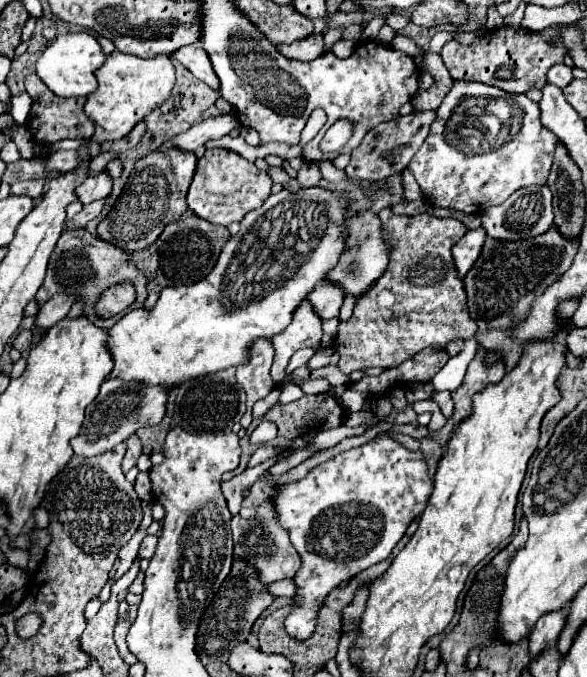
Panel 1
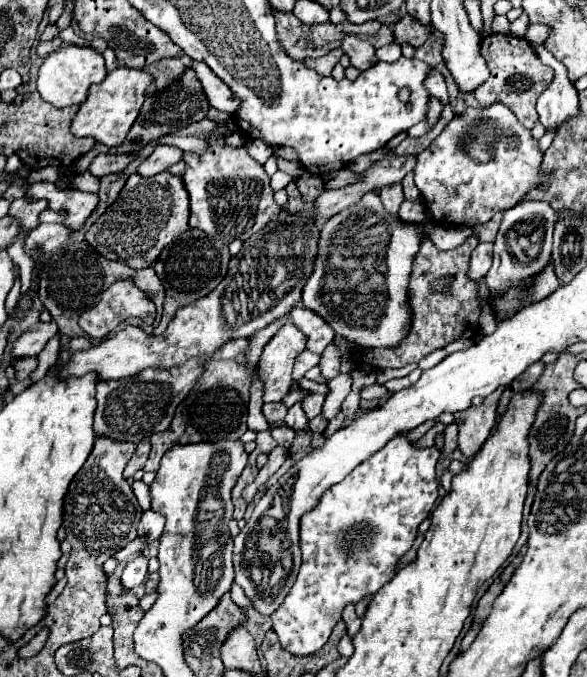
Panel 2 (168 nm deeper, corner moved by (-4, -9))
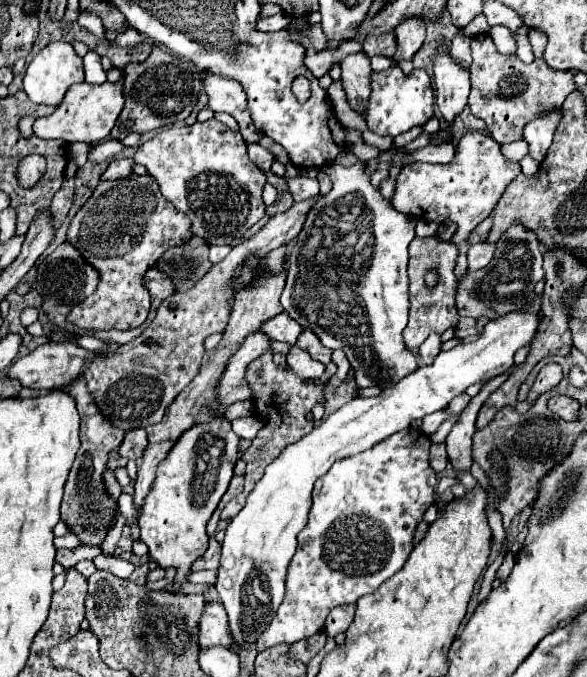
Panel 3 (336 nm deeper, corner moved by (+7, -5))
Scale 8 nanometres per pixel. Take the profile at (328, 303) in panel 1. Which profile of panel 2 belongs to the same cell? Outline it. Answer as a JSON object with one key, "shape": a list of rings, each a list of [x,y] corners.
{"shape":[[[303,306],[291,310],[291,322],[305,334],[307,348],[315,354],[321,354],[325,350],[325,346],[335,338],[335,332],[331,330],[331,326],[327,326],[327,322],[323,322],[323,318],[319,318],[315,312],[311,312]]]}

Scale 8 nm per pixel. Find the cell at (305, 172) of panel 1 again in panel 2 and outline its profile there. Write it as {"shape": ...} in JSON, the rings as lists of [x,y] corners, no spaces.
{"shape":[[[345,168],[345,170],[337,172],[333,180],[325,182],[325,188],[343,188],[343,186],[347,186],[347,184],[355,184],[355,182],[359,182],[361,178],[363,178],[363,174],[357,174],[357,172],[353,172],[353,170]]]}

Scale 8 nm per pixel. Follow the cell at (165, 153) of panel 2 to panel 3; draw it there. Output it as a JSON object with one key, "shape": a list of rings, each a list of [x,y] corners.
{"shape":[[[118,158],[112,160],[108,170],[102,174],[102,180],[116,180],[116,178],[128,178],[134,168],[134,158]]]}

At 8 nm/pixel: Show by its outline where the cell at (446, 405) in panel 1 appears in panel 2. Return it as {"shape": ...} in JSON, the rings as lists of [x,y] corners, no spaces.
{"shape":[[[451,424],[445,428],[445,444],[441,450],[441,458],[451,456],[455,448],[457,448],[457,424]]]}

